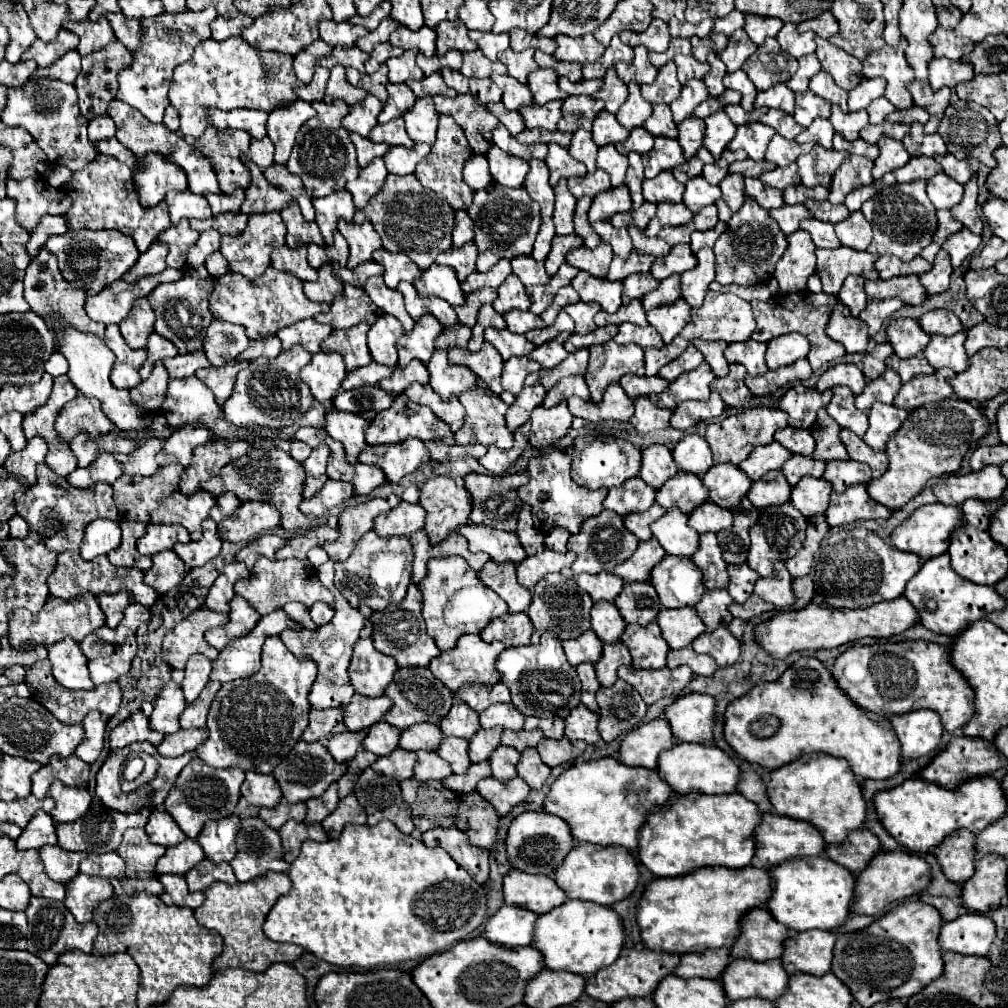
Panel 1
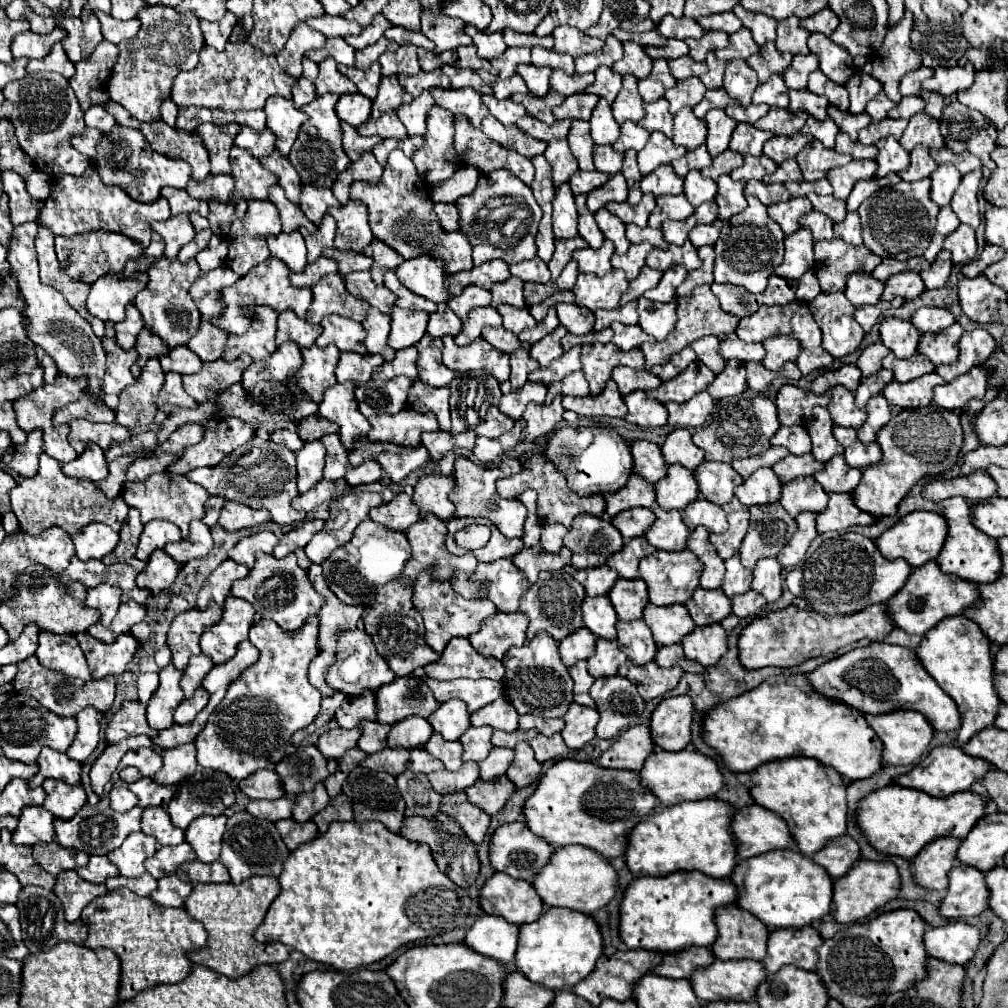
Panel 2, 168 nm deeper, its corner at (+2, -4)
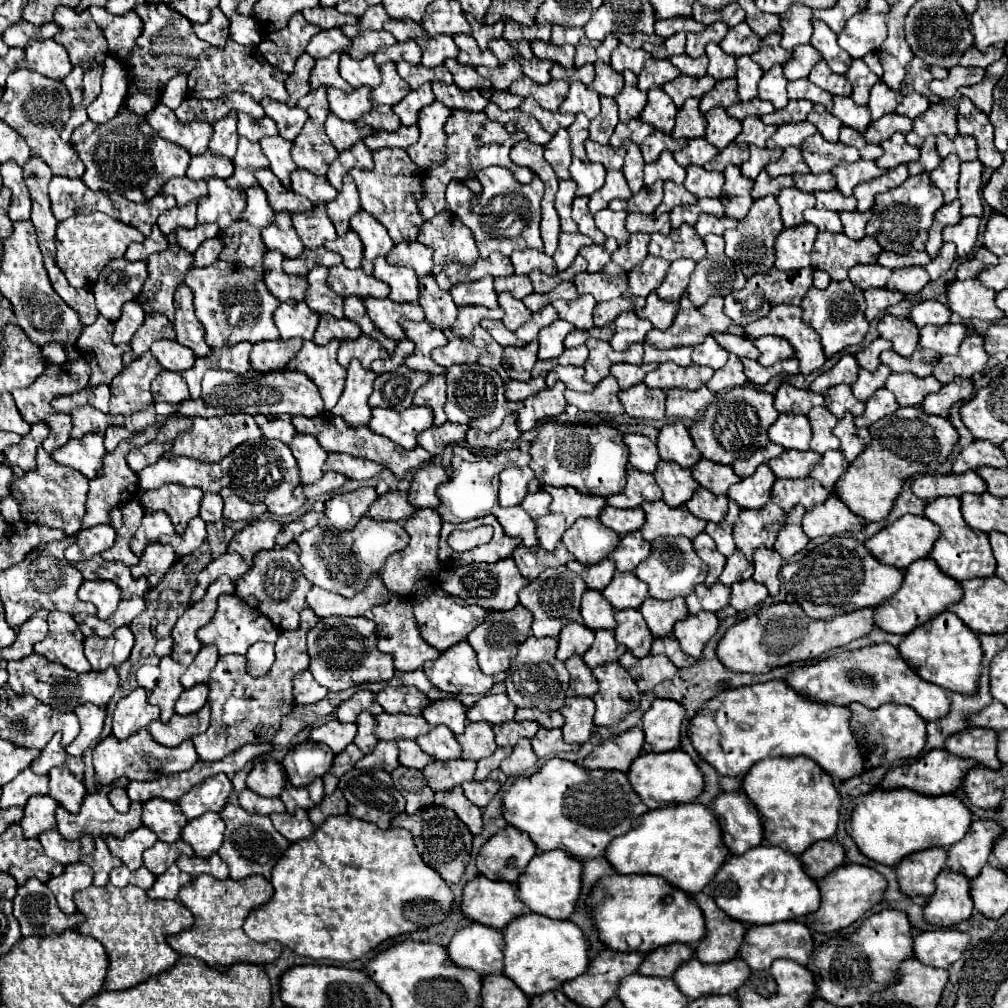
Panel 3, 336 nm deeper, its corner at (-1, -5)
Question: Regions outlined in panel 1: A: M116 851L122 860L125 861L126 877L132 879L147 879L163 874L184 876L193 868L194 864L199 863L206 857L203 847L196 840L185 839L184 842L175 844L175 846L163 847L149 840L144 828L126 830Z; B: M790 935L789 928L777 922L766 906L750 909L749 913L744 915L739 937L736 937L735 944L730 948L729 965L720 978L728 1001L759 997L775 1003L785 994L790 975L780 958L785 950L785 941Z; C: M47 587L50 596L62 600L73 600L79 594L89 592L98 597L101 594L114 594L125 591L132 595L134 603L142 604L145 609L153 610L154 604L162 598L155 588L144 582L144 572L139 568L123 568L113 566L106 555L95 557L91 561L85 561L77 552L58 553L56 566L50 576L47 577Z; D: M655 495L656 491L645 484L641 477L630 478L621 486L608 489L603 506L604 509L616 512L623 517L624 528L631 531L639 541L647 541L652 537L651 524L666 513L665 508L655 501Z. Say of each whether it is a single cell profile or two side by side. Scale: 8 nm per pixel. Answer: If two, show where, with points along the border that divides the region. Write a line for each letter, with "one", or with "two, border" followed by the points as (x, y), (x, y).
A: two, border (166, 847), (155, 864), (155, 872), (158, 875)
B: two, border (731, 959), (743, 958), (755, 959), (757, 961), (779, 959)
C: one
D: two, border (655, 501), (647, 509), (627, 513), (623, 517)

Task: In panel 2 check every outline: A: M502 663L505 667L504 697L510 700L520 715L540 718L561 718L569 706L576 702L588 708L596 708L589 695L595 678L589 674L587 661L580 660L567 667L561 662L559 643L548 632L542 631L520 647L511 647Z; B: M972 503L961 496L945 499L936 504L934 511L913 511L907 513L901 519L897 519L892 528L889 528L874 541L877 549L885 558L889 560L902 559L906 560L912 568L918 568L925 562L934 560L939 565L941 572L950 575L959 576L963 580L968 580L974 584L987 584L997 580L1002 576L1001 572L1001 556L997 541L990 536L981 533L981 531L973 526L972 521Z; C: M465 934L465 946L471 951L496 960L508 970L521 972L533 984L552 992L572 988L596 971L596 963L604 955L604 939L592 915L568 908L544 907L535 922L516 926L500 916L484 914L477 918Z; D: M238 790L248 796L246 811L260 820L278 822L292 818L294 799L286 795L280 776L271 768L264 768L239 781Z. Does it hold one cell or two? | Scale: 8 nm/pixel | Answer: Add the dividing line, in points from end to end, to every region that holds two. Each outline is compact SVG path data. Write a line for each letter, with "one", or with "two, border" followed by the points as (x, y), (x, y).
A: two, border (568, 667), (573, 683), (572, 699), (574, 701)
B: two, border (936, 509), (944, 520), (946, 536), (934, 561)
C: two, border (519, 926), (513, 956), (514, 967)
D: two, border (286, 796), (283, 795), (272, 800), (263, 798), (251, 799)

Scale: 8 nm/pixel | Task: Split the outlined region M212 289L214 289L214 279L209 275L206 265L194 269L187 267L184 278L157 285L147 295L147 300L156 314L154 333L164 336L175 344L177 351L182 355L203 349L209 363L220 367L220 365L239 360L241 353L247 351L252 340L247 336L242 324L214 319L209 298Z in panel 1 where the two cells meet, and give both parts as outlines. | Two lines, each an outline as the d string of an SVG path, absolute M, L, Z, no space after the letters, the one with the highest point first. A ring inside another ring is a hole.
M206 265L185 268L184 278L171 283L157 285L147 295L147 300L155 311L154 333L160 334L175 344L179 354L189 354L202 350L207 327L214 317L210 310L210 298L214 289L213 276L209 275Z
M214 319L207 327L202 349L209 363L220 367L220 365L239 360L241 353L247 351L251 341L242 324Z

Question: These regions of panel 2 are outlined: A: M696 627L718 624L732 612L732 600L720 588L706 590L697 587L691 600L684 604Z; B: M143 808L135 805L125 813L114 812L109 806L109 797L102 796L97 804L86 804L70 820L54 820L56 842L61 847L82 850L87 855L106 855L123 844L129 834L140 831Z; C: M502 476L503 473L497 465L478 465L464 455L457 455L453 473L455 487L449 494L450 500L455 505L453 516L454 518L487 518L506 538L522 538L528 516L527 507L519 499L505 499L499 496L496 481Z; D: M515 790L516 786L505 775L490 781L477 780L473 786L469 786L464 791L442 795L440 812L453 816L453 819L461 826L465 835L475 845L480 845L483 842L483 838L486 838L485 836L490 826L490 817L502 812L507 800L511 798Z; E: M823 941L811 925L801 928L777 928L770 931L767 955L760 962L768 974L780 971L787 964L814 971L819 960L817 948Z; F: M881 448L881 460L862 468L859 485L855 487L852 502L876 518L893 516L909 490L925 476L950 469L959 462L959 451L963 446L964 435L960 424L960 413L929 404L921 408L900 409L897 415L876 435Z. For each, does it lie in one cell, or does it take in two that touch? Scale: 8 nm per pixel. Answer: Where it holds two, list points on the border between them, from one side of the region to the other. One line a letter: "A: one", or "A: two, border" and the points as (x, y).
A: one
B: one
C: one
D: two, border (464, 791), (464, 794), (472, 803), (490, 816)
E: one
F: one

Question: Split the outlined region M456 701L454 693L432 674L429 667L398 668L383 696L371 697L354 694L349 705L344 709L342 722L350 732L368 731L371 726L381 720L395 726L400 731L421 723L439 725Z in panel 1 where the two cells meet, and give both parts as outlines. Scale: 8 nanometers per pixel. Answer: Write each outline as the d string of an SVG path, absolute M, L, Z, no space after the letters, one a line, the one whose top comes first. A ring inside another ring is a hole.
M418 666L398 668L384 695L392 700L391 710L384 716L384 721L400 731L421 723L439 725L457 701L454 693L432 674L429 667Z
M354 694L344 709L342 722L350 732L368 731L371 726L384 720L391 707L392 700L388 696L371 697Z

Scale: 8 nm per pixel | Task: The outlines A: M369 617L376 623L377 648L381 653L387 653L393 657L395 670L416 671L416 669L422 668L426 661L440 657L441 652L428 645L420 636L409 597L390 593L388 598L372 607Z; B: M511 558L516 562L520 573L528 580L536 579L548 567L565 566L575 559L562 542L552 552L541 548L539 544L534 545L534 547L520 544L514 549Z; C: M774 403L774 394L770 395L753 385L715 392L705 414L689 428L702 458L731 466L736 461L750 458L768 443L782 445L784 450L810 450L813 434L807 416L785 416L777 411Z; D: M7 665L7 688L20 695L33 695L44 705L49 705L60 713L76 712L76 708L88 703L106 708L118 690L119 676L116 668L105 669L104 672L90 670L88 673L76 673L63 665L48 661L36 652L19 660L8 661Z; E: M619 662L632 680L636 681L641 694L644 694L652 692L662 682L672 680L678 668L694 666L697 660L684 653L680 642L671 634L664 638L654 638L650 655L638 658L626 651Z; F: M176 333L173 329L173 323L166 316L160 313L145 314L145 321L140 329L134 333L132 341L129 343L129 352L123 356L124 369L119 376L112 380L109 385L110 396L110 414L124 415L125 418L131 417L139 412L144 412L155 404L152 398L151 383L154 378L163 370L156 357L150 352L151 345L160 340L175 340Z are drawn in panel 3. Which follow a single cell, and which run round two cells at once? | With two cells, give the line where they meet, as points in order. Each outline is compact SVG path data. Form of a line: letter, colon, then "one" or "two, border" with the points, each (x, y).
A: one
B: one
C: two, border (780, 414), (767, 431), (771, 442)
D: one
E: two, border (650, 654), (663, 654), (677, 668)
F: two, border (149, 352), (144, 352), (125, 366)

